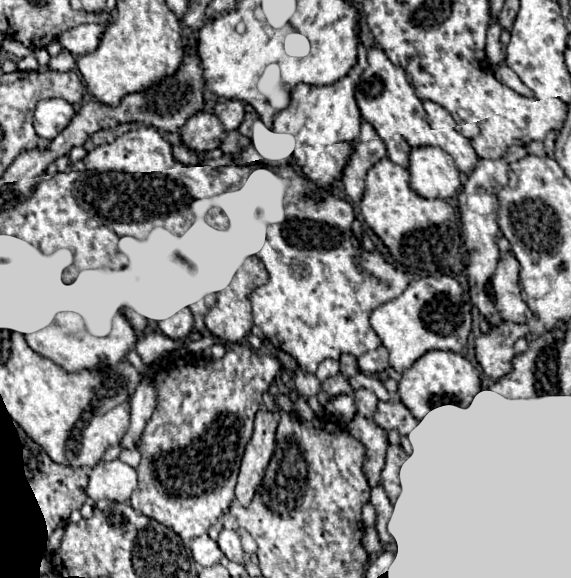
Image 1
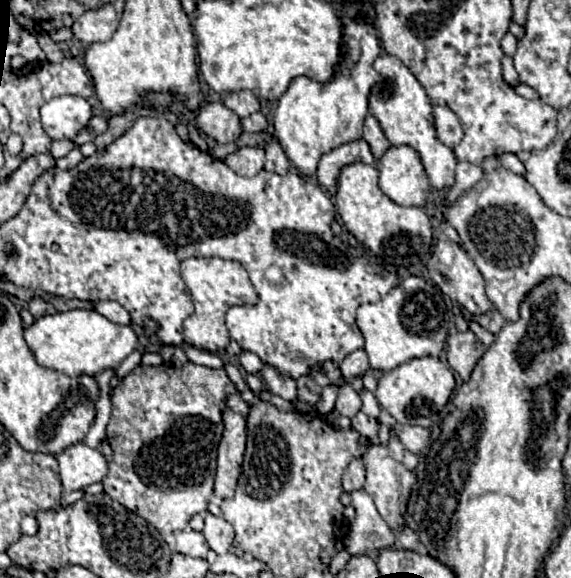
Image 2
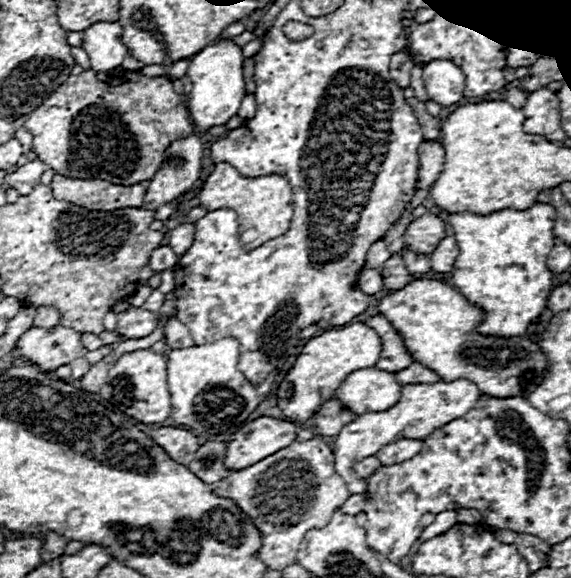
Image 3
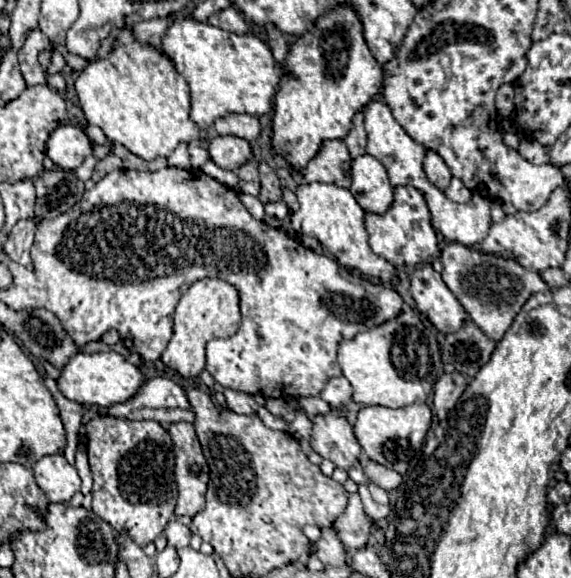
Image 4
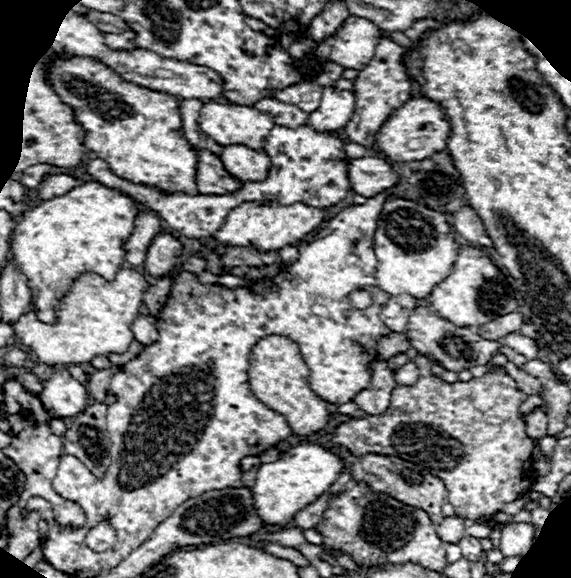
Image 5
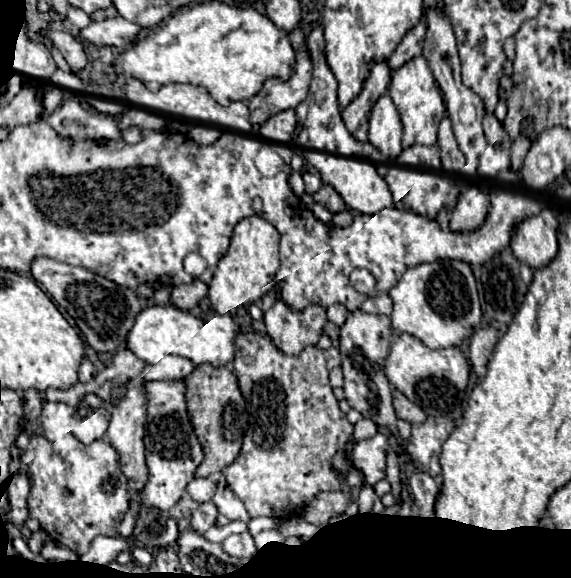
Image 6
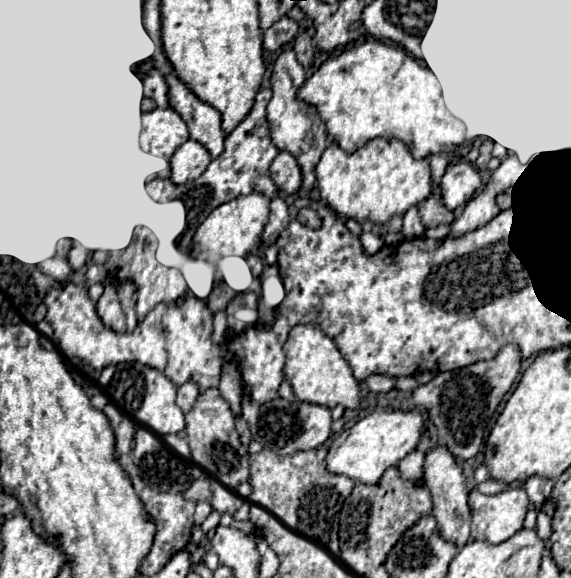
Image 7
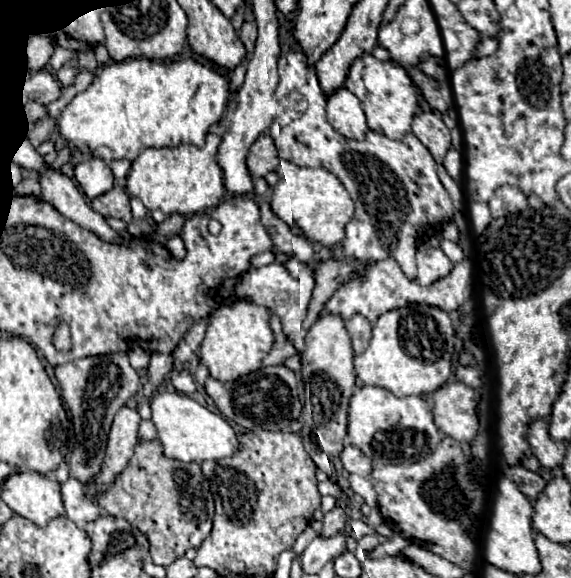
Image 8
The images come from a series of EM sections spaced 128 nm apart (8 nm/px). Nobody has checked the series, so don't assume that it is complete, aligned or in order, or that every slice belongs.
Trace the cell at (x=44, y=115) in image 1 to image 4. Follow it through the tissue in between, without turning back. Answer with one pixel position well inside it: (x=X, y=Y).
(x=67, y=146)

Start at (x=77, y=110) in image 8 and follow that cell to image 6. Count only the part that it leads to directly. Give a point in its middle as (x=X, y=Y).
(x=230, y=52)

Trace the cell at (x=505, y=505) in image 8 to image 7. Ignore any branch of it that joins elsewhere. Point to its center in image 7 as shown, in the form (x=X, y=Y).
(x=26, y=566)

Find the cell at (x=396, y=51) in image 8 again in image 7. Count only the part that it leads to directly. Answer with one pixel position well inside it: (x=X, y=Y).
(x=154, y=89)

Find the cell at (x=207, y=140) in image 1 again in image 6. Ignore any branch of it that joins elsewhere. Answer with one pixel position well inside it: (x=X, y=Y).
(x=279, y=130)

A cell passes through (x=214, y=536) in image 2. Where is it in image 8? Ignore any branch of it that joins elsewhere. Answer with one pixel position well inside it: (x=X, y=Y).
(x=181, y=571)

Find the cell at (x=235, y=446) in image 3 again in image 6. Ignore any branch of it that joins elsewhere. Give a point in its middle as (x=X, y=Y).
(x=472, y=210)

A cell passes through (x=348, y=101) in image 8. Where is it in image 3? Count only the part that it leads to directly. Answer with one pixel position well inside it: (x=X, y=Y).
(x=370, y=390)

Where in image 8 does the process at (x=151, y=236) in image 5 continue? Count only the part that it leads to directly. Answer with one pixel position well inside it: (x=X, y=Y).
(x=260, y=101)

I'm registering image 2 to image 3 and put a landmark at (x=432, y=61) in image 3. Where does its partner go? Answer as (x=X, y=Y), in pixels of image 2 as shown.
(x=57, y=133)

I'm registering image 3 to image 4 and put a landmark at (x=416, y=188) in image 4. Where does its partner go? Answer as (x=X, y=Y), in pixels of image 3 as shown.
(x=380, y=427)

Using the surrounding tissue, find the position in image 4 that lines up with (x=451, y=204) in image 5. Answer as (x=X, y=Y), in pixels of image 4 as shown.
(x=454, y=370)

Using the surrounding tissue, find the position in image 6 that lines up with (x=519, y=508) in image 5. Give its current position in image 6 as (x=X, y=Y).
(x=265, y=534)

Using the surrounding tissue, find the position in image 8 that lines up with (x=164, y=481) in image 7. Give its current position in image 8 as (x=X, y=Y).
(x=406, y=457)

